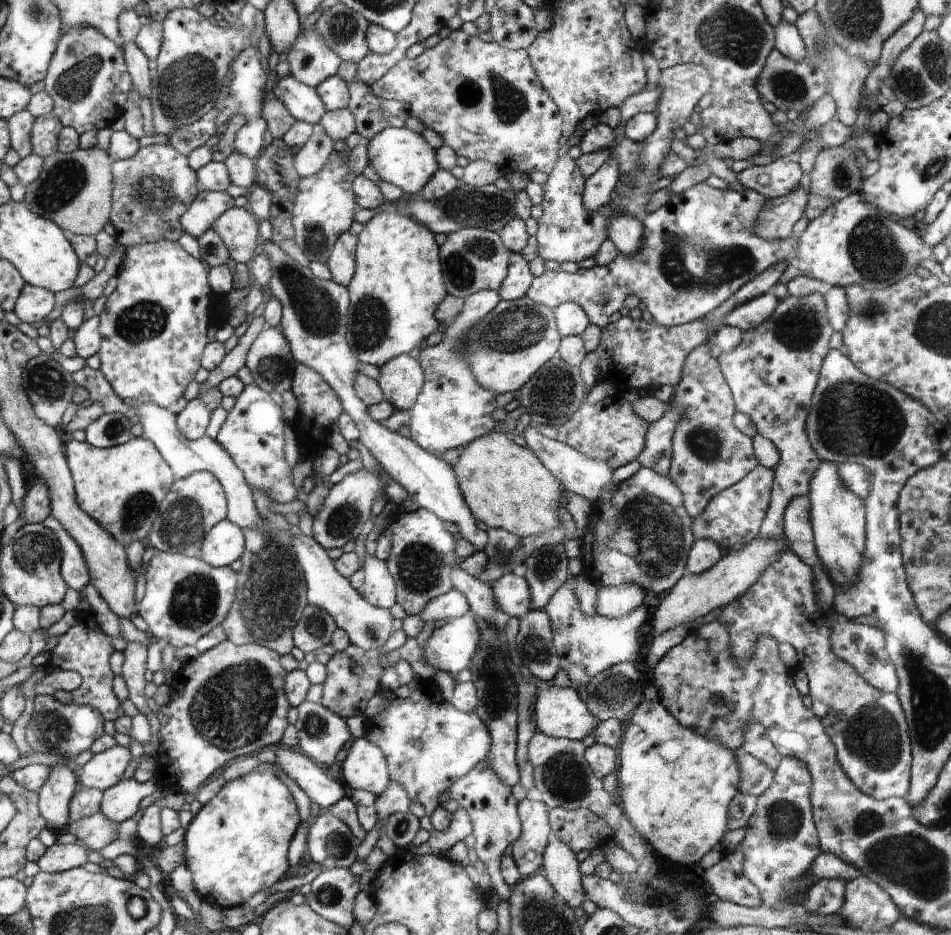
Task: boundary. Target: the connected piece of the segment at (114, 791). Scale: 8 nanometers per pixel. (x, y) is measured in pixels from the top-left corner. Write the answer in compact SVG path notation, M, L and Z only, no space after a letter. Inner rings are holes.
M135 779L121 780L118 785L107 789L103 793L100 811L106 814L112 822L120 825L131 819L140 809L140 802L146 796L155 794L160 779L152 779L146 783L137 782Z

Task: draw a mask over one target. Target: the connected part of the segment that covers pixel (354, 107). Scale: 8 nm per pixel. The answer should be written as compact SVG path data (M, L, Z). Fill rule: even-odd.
M360 80L348 84L350 113L355 119L355 132L370 140L385 127L401 128L410 117L410 108L406 102L379 98Z

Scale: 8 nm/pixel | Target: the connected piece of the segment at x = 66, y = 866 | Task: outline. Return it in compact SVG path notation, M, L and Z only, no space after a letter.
M82 842L74 844L54 844L46 848L44 855L37 861L40 871L60 873L77 867L82 867L88 861L90 851Z

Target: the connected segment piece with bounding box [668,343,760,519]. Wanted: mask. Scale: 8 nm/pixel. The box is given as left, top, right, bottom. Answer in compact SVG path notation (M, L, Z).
M708 343L698 346L686 362L682 382L675 387L671 408L680 408L682 418L673 432L673 456L669 478L684 496L686 514L694 519L706 509L710 498L730 489L760 463L754 450L754 438L742 434L733 418L738 413L729 384L722 378L721 366L708 352Z

